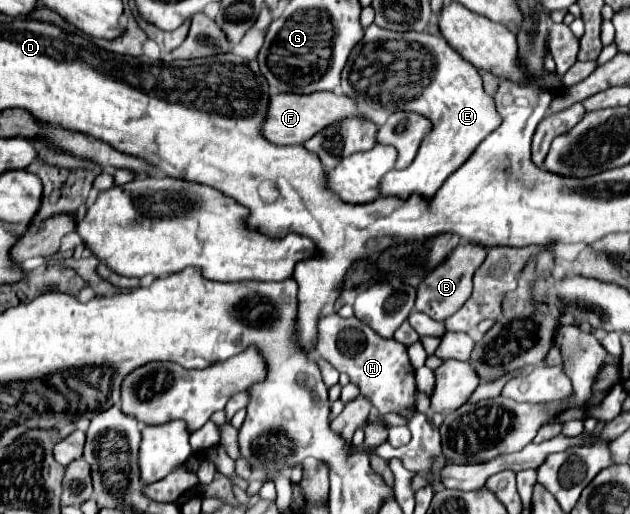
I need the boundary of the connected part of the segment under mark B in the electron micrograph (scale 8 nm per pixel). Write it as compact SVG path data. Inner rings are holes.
M457 245L453 249L453 253L447 255L447 259L437 265L423 281L423 285L419 285L417 291L417 301L415 301L415 311L427 313L431 319L435 321L445 321L447 317L451 317L471 295L471 279L475 269L485 261L489 249L483 249L483 245Z

